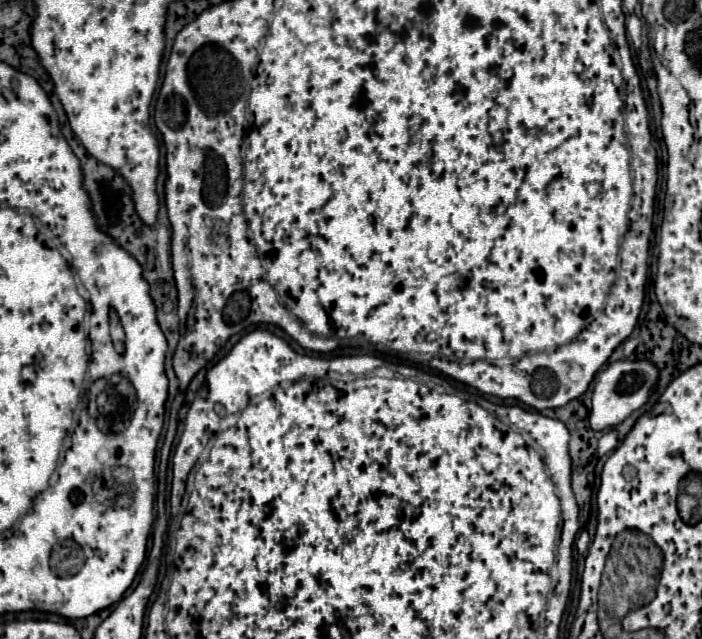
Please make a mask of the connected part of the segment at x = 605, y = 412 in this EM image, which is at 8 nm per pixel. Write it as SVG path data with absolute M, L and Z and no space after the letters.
M618 360L608 364L598 374L592 392L592 410L588 416L592 430L606 430L624 422L634 410L638 410L650 396L656 384L656 368L646 360Z

